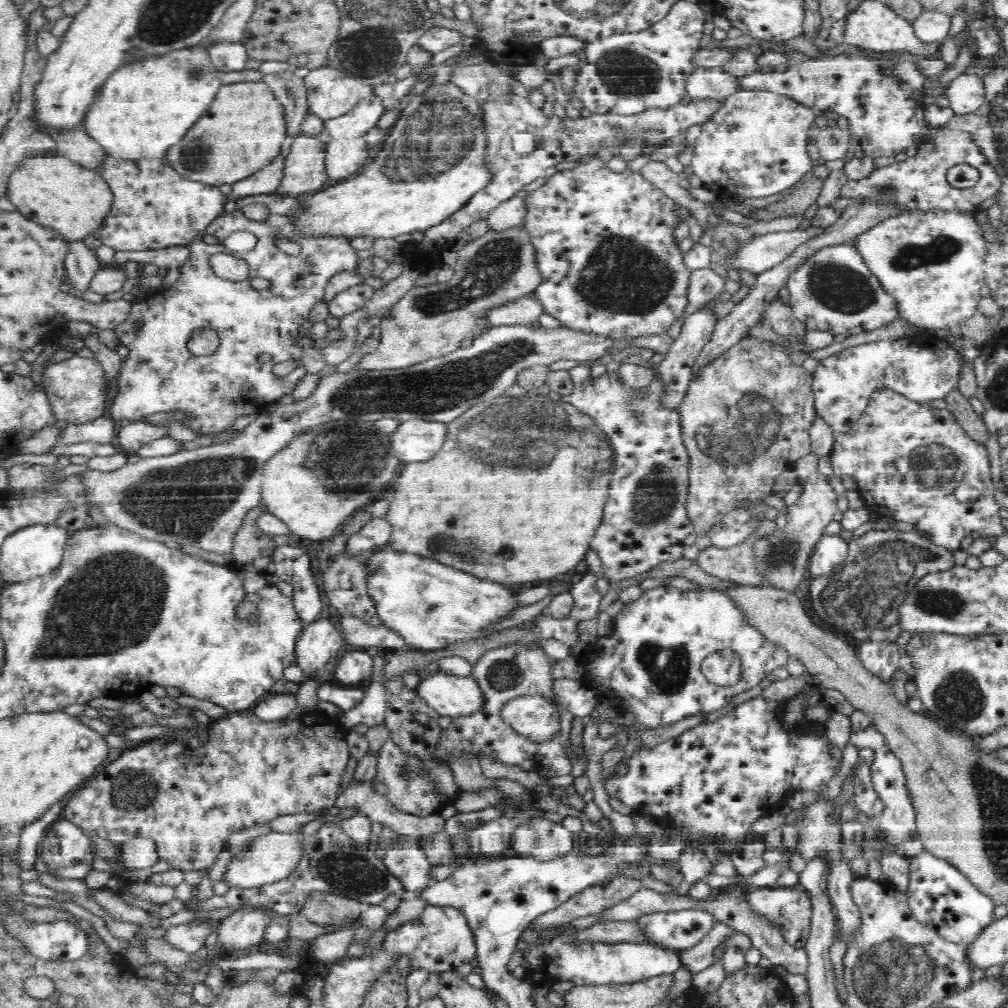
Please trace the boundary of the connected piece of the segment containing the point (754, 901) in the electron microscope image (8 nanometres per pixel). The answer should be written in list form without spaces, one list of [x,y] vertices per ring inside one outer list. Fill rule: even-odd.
[[[797,883],[793,887],[758,888],[745,894],[747,910],[755,916],[761,916],[768,926],[775,928],[782,935],[786,944],[796,949],[804,949],[811,933],[811,902],[803,886]]]

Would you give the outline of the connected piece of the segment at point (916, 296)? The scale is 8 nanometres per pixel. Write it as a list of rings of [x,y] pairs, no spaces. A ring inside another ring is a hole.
[[[914,212],[914,214],[900,214],[894,217],[888,217],[886,220],[874,226],[870,232],[866,232],[864,236],[858,238],[856,247],[858,251],[865,256],[866,263],[869,264],[872,273],[881,281],[882,286],[897,297],[898,309],[900,309],[902,318],[906,318],[908,322],[919,327],[935,332],[940,329],[957,329],[966,320],[970,320],[974,314],[978,312],[978,304],[982,300],[980,292],[984,288],[985,277],[983,270],[983,256],[988,242],[981,236],[983,230],[975,223],[973,214],[964,214],[963,212]]]

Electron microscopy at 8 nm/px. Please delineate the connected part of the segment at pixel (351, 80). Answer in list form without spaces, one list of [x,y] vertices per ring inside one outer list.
[[[327,67],[310,71],[303,80],[309,94],[309,110],[325,121],[348,114],[361,100],[373,94],[373,87],[365,80]]]

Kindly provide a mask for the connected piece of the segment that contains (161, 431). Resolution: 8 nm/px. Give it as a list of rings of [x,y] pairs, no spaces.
[[[144,420],[132,421],[119,430],[116,445],[119,451],[127,455],[135,454],[154,439],[166,436],[167,424],[152,425]]]

